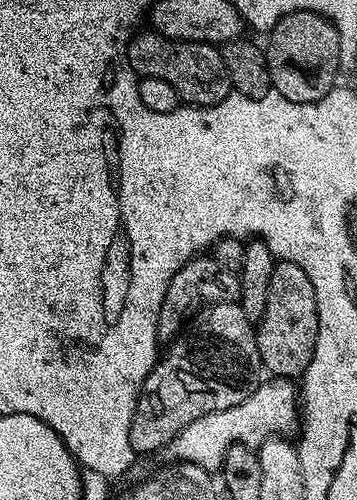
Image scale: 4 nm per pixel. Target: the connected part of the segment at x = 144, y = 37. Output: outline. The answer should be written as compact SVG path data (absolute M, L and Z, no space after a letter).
M154 30L132 35L127 41L127 60L140 77L161 78L174 86L180 101L187 106L211 108L232 95L231 79L222 51L213 44L194 44L188 40L170 40Z

